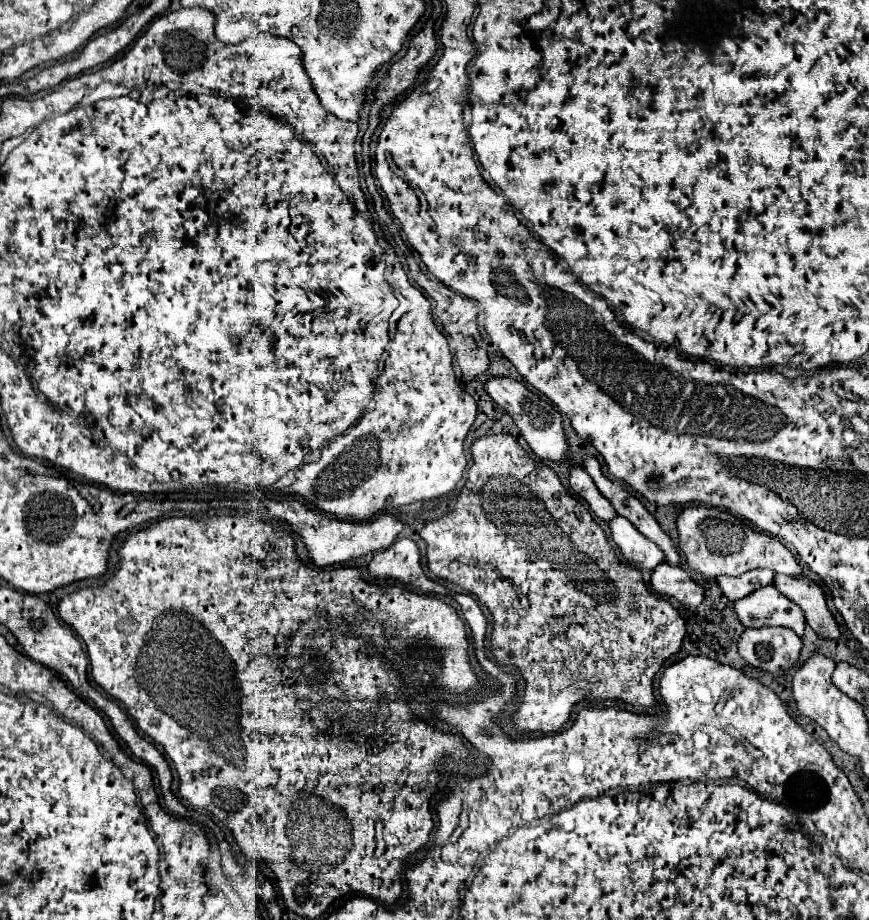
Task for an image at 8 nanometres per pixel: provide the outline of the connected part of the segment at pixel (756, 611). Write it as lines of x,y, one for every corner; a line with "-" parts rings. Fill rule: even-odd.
774,586
758,588
742,600
734,602
734,612
746,628
764,628
764,626
782,626
794,630
802,636
806,628
806,618
796,608
794,602
780,596

